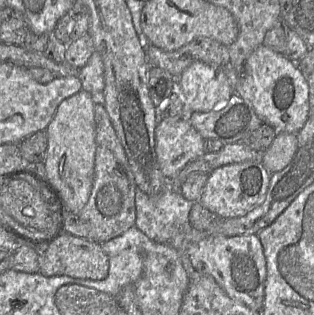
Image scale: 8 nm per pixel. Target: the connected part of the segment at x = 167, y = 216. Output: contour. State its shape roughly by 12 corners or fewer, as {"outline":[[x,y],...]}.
{"outline":[[136,187],[135,226],[171,246],[191,230],[193,202],[173,191]]}

